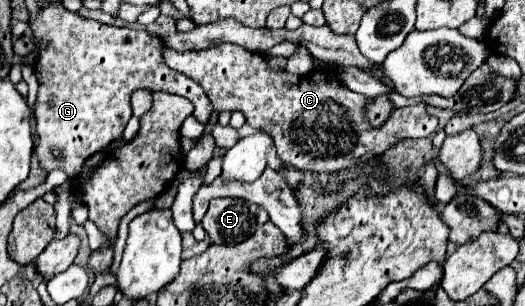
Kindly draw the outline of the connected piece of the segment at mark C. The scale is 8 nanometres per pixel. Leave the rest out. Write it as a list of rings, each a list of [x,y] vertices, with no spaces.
[[[225,42],[211,46],[207,50],[199,52],[175,52],[165,48],[163,58],[169,68],[179,70],[181,74],[189,76],[197,84],[203,86],[207,98],[213,104],[213,110],[217,112],[243,112],[247,118],[247,124],[253,130],[263,130],[273,136],[277,156],[285,166],[293,166],[299,170],[307,172],[337,172],[345,168],[355,168],[363,162],[369,162],[377,156],[381,156],[387,148],[395,146],[397,142],[405,138],[423,138],[431,136],[437,128],[437,120],[425,112],[425,104],[417,106],[405,106],[405,108],[395,108],[389,120],[381,128],[369,128],[369,122],[361,116],[363,106],[367,102],[367,96],[361,96],[357,92],[351,92],[345,88],[333,72],[313,72],[309,76],[291,76],[285,70],[269,70],[267,58],[257,52],[249,52],[237,44]]]

